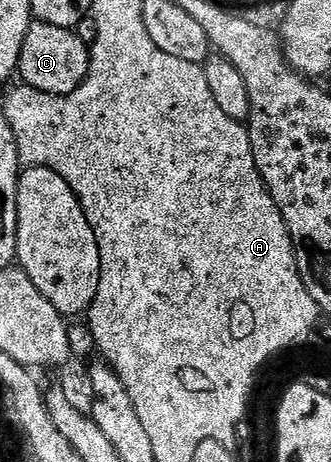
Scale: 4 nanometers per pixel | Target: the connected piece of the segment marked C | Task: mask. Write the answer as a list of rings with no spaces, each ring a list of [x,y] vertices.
[[[32,21],[29,32],[25,32],[25,44],[21,44],[17,74],[22,85],[32,86],[46,94],[68,94],[76,90],[89,72],[91,51],[88,43],[83,43],[75,34],[77,33],[74,29]]]

